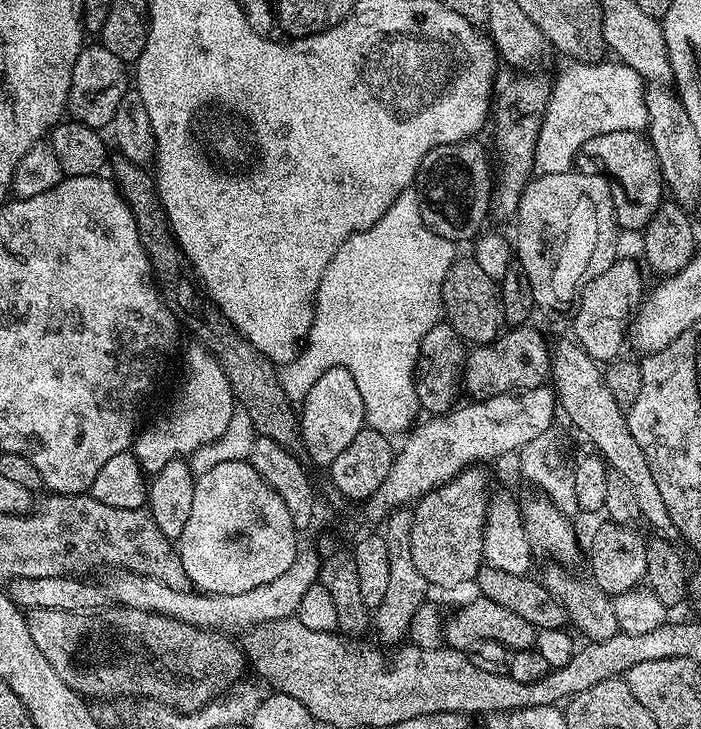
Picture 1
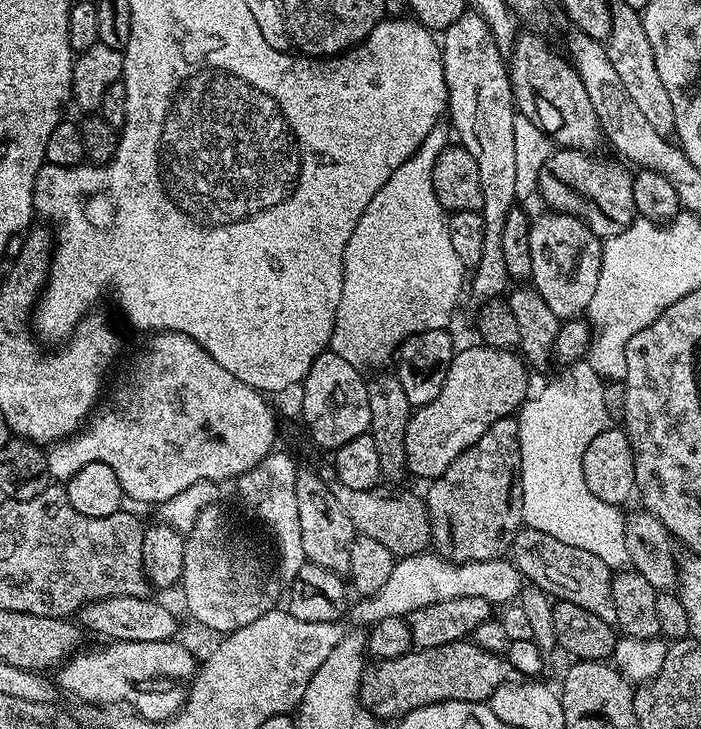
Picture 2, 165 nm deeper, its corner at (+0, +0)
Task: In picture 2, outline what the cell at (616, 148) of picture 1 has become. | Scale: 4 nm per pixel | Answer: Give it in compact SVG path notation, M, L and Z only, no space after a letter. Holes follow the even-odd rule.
M560 148L553 151L549 160L542 166L538 196L548 203L549 209L571 213L573 211L573 188L574 191L584 194L588 199L584 204L585 213L583 212L583 215L590 221L590 227L595 236L601 238L617 236L625 232L633 220L637 219L634 206L634 186L632 185L633 173L615 159L603 164L594 157L595 155L582 152L578 148Z

